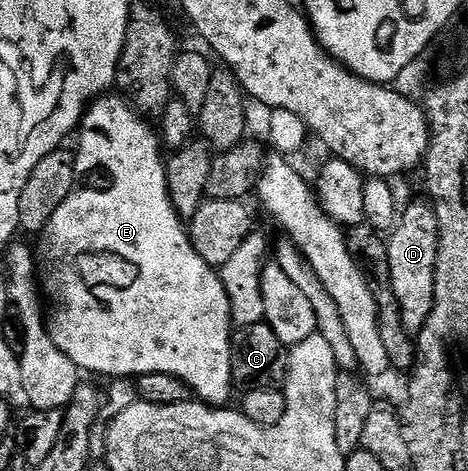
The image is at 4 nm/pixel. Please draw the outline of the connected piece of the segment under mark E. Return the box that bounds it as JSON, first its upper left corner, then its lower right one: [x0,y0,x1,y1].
[37,95,233,407]

